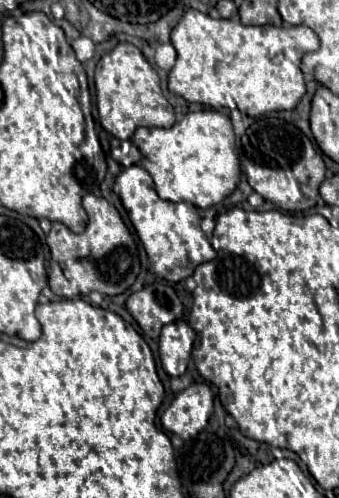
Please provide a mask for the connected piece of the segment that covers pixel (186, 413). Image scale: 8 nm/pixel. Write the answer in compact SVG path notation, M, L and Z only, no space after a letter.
M192 383L180 391L162 415L162 427L182 439L198 435L212 415L214 393L208 383Z

